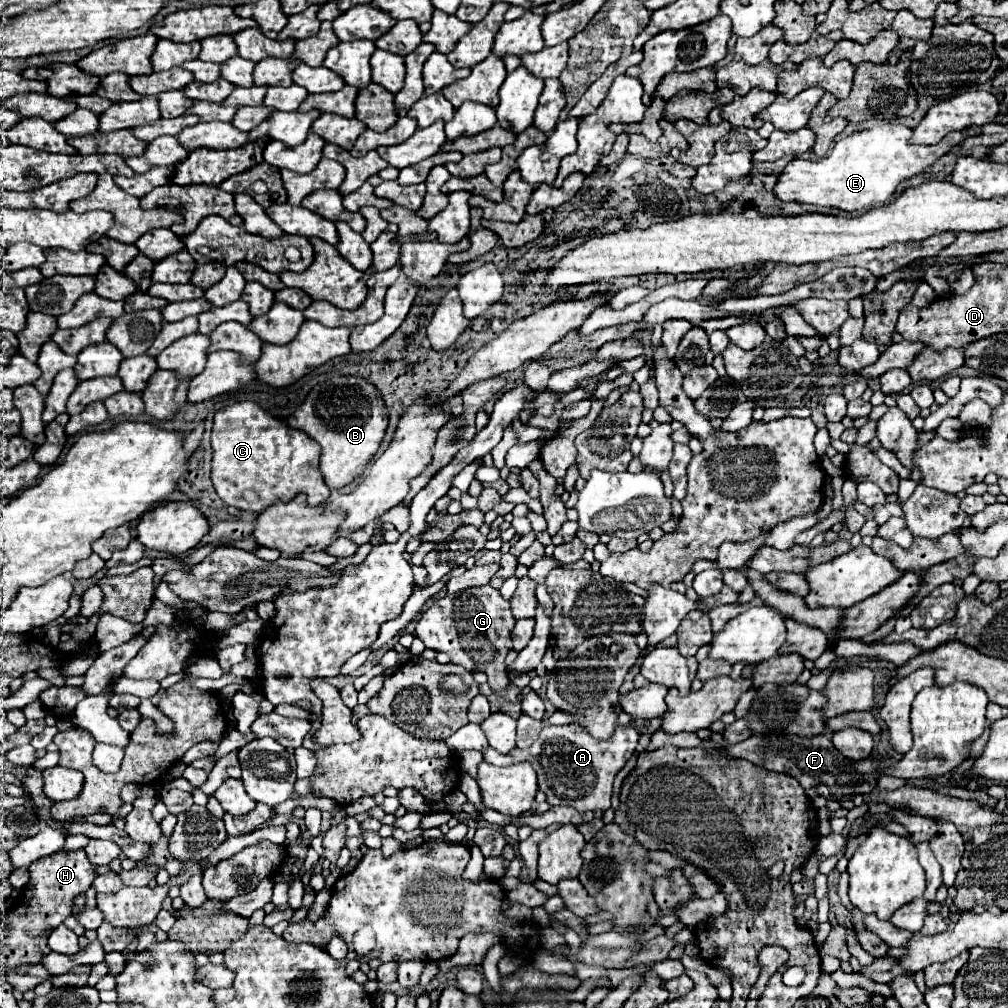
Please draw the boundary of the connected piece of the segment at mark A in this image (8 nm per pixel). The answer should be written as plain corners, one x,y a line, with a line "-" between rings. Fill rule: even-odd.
578,723
560,725
560,727
544,727
540,737
528,749
514,749
508,755
494,751
492,747
484,751
484,759
492,765
512,765
516,761
530,761
536,775
540,791
546,793
546,801
550,805
570,805
578,811
606,811
612,799
612,781
616,773
626,765
626,761
634,755
638,739
638,727
618,725
614,735
606,741
596,741
590,737
586,729

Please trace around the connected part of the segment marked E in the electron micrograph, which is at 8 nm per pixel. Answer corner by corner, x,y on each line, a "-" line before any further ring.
880,121
878,125
852,133
850,137
838,141
828,157
822,161
790,161
774,187
780,201
798,201
822,207
836,207
842,211
858,211
866,207
876,207
876,203
886,203
900,181
910,179
926,171
942,155
958,147
972,131
950,133
936,145
914,145
910,143
912,129
896,121

